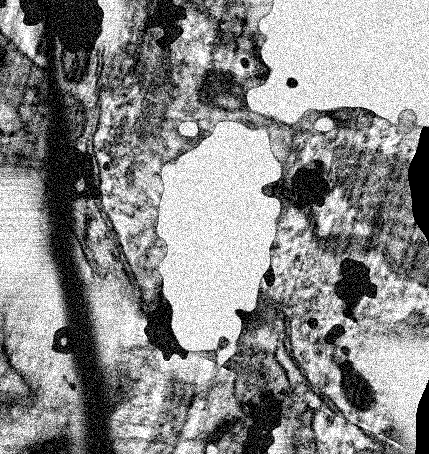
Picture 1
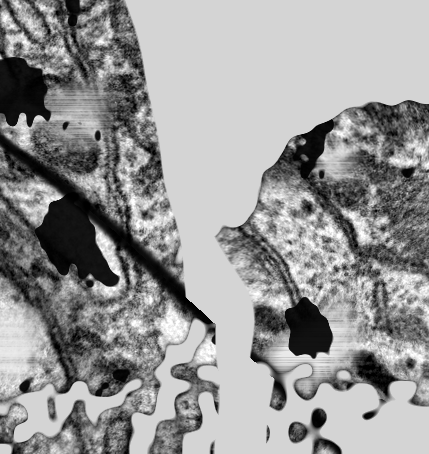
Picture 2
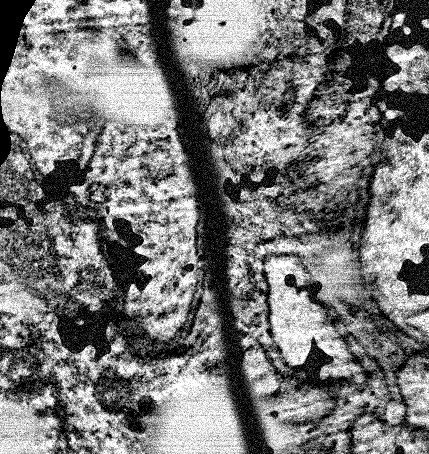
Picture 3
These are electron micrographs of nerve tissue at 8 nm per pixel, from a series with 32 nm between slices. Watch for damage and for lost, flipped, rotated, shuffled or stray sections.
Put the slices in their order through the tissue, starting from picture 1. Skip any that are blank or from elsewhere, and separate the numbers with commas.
1, 2, 3

